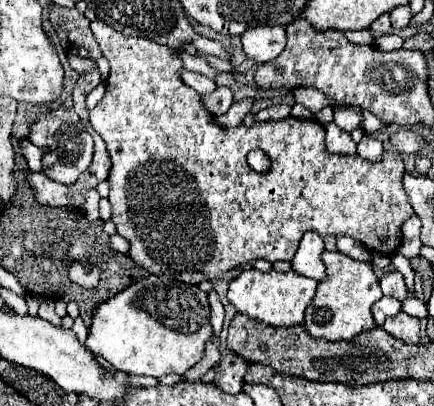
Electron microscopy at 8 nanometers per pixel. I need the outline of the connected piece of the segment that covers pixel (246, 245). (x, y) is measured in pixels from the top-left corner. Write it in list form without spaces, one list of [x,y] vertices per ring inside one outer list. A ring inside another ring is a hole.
[[[92,21],[92,33],[102,49],[102,55],[108,59],[110,63],[110,77],[106,81],[106,95],[104,99],[90,111],[90,123],[96,129],[96,133],[106,141],[108,151],[110,151],[110,159],[112,159],[112,167],[110,167],[110,203],[112,203],[112,221],[116,225],[116,231],[130,243],[130,257],[142,265],[144,269],[148,269],[154,275],[166,275],[172,277],[176,281],[184,281],[184,283],[200,283],[204,279],[216,279],[220,277],[224,271],[234,269],[238,265],[244,263],[252,263],[254,259],[266,259],[270,263],[276,261],[290,261],[296,251],[298,251],[298,243],[300,237],[306,231],[318,231],[322,237],[326,235],[348,235],[358,239],[360,243],[364,243],[368,249],[376,249],[382,255],[390,255],[396,251],[396,247],[402,243],[402,235],[400,235],[400,225],[412,215],[412,207],[410,201],[402,189],[402,175],[404,175],[404,163],[402,157],[396,153],[384,153],[382,161],[378,163],[370,163],[362,157],[352,157],[352,161],[348,161],[342,155],[330,155],[326,151],[326,143],[324,143],[324,127],[318,121],[302,121],[296,117],[288,117],[288,119],[280,119],[280,121],[262,121],[262,123],[254,123],[252,127],[246,127],[244,123],[238,127],[222,127],[214,123],[214,113],[210,109],[206,109],[206,105],[202,103],[202,97],[198,91],[194,91],[192,87],[188,87],[182,77],[182,57],[180,51],[168,47],[168,45],[160,45],[156,41],[150,39],[142,39],[142,37],[126,37],[122,33],[118,33],[116,29],[112,29],[110,25],[104,25],[102,21]],[[252,149],[262,149],[272,165],[266,173],[258,173],[254,171],[248,161],[246,155]]]

